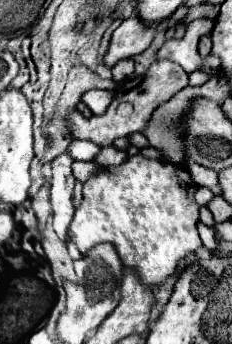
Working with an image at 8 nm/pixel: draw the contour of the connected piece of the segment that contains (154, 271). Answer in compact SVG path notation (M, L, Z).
M138 153L120 165L96 173L84 183L84 199L70 225L76 249L86 255L97 244L112 243L126 269L134 269L148 289L160 287L176 273L178 261L196 255L202 247L196 229L200 223L200 205L194 201L192 191L188 191L190 187L180 179L180 171L180 165L162 163Z

